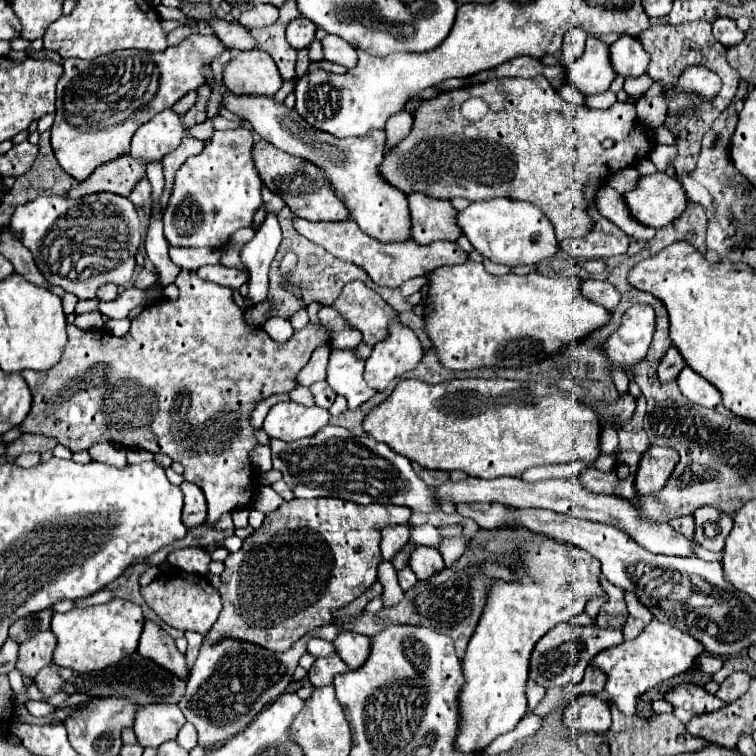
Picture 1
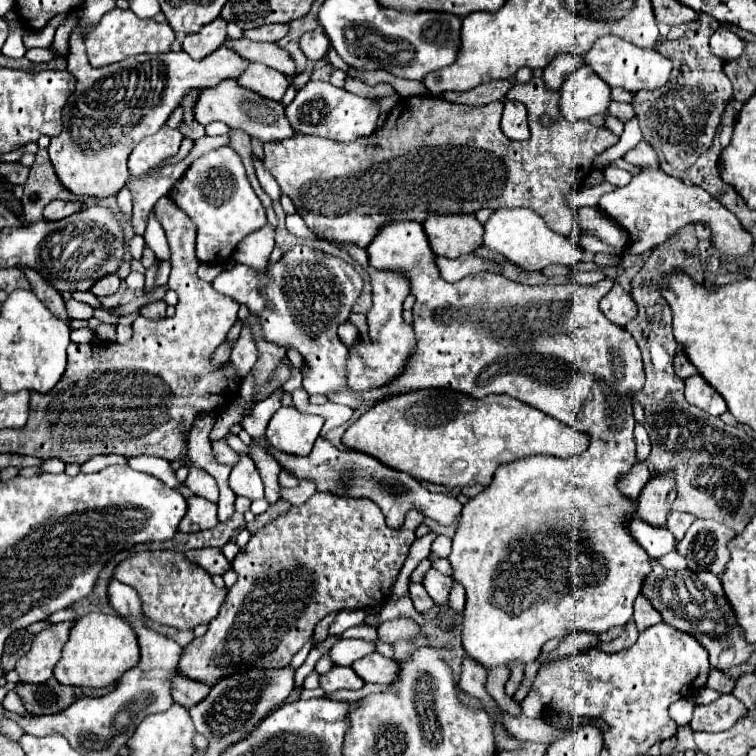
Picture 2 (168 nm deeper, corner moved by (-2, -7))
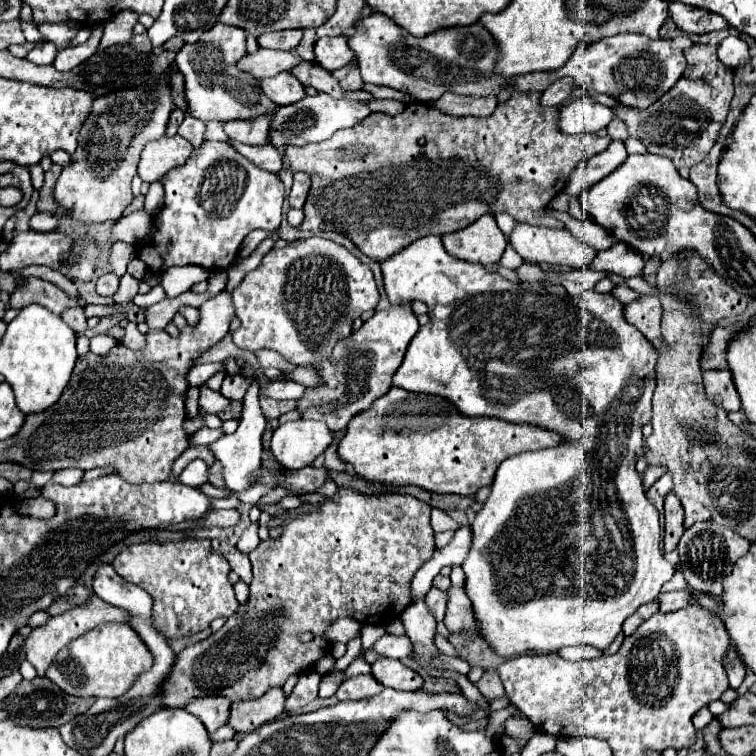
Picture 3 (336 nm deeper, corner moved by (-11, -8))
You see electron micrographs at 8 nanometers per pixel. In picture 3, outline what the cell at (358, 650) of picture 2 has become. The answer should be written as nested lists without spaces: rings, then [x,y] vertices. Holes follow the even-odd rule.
[[[384,634],[374,646],[378,654],[384,654],[388,658],[406,658],[412,654],[412,642],[408,636],[394,636],[394,634]]]

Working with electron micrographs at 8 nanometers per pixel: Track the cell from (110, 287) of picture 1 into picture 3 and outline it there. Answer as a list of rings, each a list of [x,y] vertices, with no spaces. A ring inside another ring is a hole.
[[[108,272],[108,274],[102,274],[100,278],[98,278],[98,282],[96,282],[96,292],[100,294],[100,296],[112,296],[116,290],[118,290],[118,278],[112,274],[112,272]]]

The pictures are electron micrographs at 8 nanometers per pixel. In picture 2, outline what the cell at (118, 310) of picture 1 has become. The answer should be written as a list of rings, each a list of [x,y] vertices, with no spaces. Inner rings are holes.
[[[101,323],[97,329],[95,329],[97,337],[101,343],[109,343],[109,341],[115,341],[115,325],[109,325],[109,323]]]

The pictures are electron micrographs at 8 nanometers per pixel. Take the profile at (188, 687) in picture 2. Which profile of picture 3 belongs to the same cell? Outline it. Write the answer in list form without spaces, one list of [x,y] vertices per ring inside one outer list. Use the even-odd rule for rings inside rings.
[[[210,696],[210,698],[196,698],[192,704],[186,706],[190,714],[202,720],[206,730],[212,734],[216,728],[224,726],[228,722],[228,712],[230,712],[232,702],[222,698],[222,696]]]

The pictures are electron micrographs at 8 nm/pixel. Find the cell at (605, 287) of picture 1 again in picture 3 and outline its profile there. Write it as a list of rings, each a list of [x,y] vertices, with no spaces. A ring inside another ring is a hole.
[[[642,296],[640,300],[626,304],[624,316],[630,324],[634,324],[652,344],[660,350],[660,320],[662,320],[660,300],[656,296]]]

